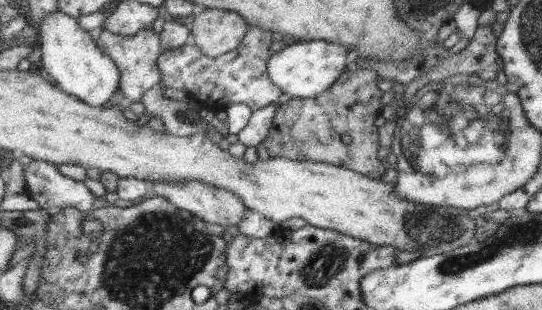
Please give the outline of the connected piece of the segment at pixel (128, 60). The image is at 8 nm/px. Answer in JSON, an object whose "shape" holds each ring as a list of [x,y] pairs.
{"shape":[[[152,30],[141,31],[132,36],[124,36],[111,31],[96,32],[98,45],[107,55],[110,55],[122,71],[120,91],[122,95],[132,102],[142,101],[143,94],[152,87],[162,85],[162,71],[158,66],[158,59],[162,55],[162,38]]]}

